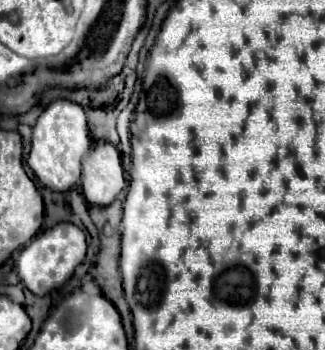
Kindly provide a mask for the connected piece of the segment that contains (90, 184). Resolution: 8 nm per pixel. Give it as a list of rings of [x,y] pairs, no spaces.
[[[96,142],[82,160],[82,192],[88,204],[108,206],[124,188],[120,152],[110,142]]]

